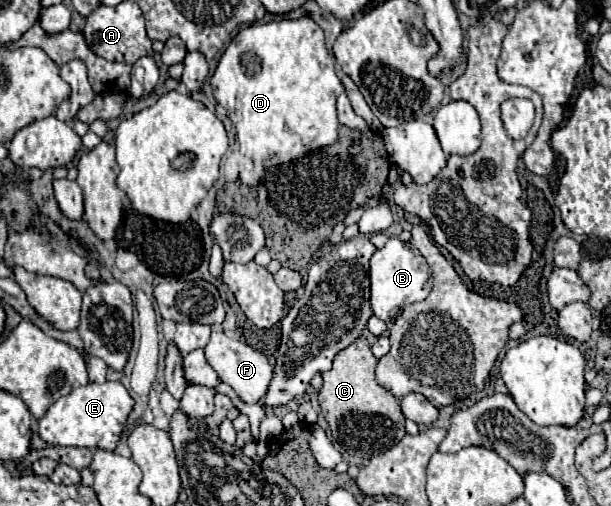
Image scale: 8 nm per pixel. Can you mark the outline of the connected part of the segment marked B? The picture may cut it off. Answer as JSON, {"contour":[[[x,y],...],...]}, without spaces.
{"contour":[[[390,238],[386,246],[370,258],[370,308],[374,316],[392,322],[408,304],[424,300],[428,296],[426,286],[430,286],[430,276],[430,268],[418,250],[398,238]]]}

